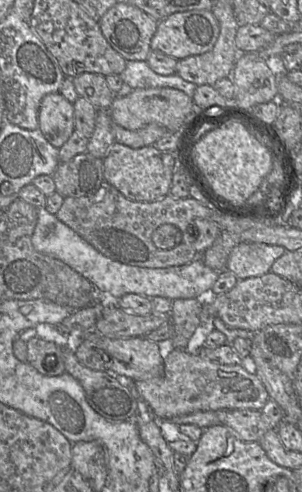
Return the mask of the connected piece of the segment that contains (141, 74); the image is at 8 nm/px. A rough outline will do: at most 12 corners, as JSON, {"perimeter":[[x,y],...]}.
{"perimeter":[[146,61],[126,62],[119,75],[132,89],[175,88],[193,99],[196,85],[162,76]]}

